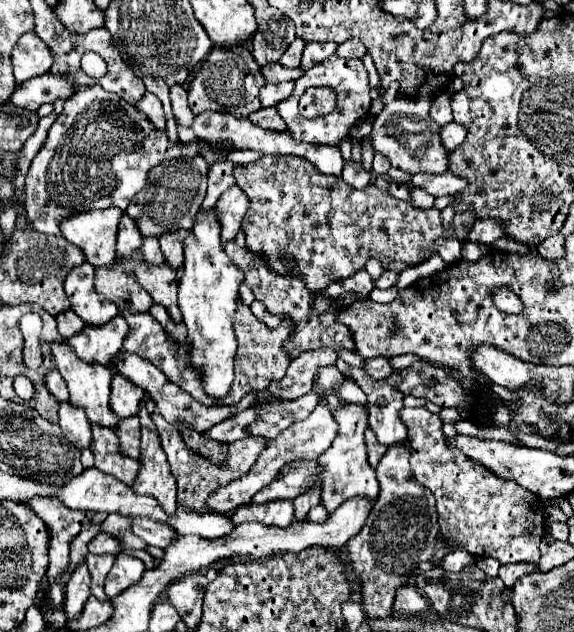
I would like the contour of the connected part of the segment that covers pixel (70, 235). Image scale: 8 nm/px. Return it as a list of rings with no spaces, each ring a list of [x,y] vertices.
[[[109,207],[101,211],[87,211],[69,217],[61,223],[61,233],[73,245],[79,245],[87,253],[87,261],[95,267],[115,261],[117,225],[125,211]]]

